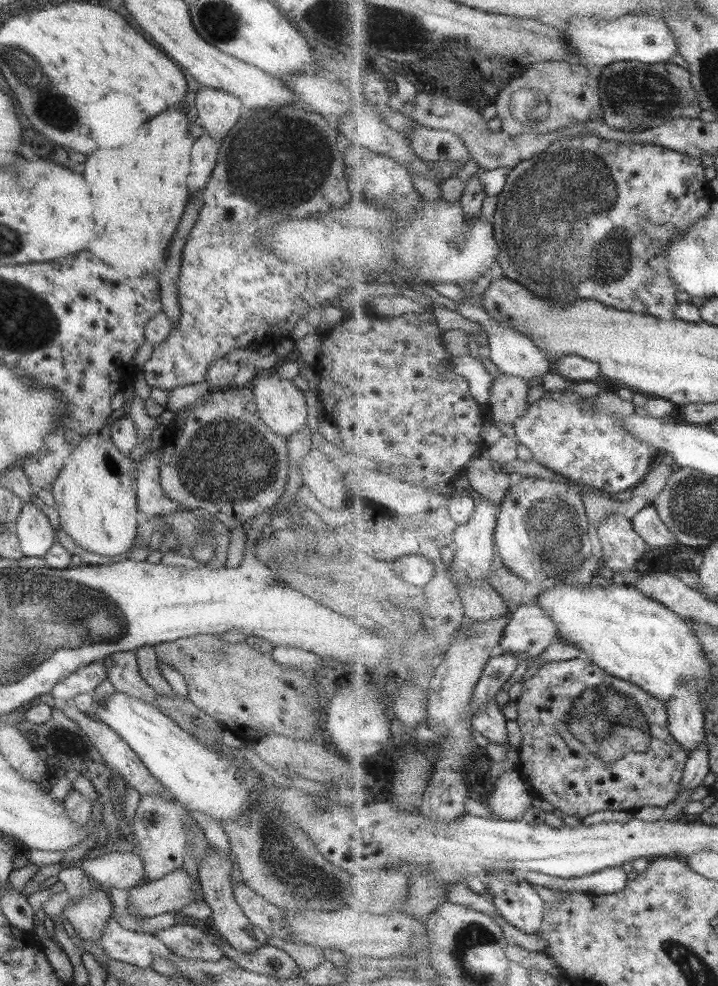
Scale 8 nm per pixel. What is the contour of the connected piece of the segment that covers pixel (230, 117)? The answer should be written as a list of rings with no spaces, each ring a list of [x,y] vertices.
[[[201,87],[197,92],[198,118],[206,133],[217,141],[222,140],[242,115],[243,102],[240,98],[220,89]]]

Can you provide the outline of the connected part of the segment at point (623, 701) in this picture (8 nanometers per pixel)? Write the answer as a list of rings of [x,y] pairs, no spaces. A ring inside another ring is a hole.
[[[586,652],[582,656],[574,658],[574,660],[550,662],[544,665],[536,675],[525,681],[522,697],[518,699],[518,713],[517,722],[522,729],[524,738],[522,747],[519,749],[519,767],[525,781],[529,784],[529,789],[533,792],[534,796],[553,802],[552,804],[554,804],[555,808],[570,816],[584,818],[605,810],[636,813],[648,806],[667,808],[684,790],[685,774],[691,754],[672,734],[668,703],[654,696],[651,692],[643,690],[634,682],[610,674],[610,672],[594,663]],[[570,692],[572,692],[572,698],[578,698],[578,700],[576,700],[576,706],[572,710],[572,716],[574,716],[574,720],[570,724],[572,728],[564,728],[564,706],[570,706]]]

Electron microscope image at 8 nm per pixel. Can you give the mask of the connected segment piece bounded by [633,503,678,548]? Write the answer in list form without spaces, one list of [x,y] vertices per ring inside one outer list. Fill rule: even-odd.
[[[657,503],[648,505],[633,519],[635,530],[651,547],[664,548],[678,542],[676,534],[664,523]]]

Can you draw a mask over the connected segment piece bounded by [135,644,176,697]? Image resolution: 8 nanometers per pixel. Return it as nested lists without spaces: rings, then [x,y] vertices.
[[[145,644],[135,650],[139,673],[156,693],[173,697],[176,693],[158,668],[157,654],[153,644]]]

